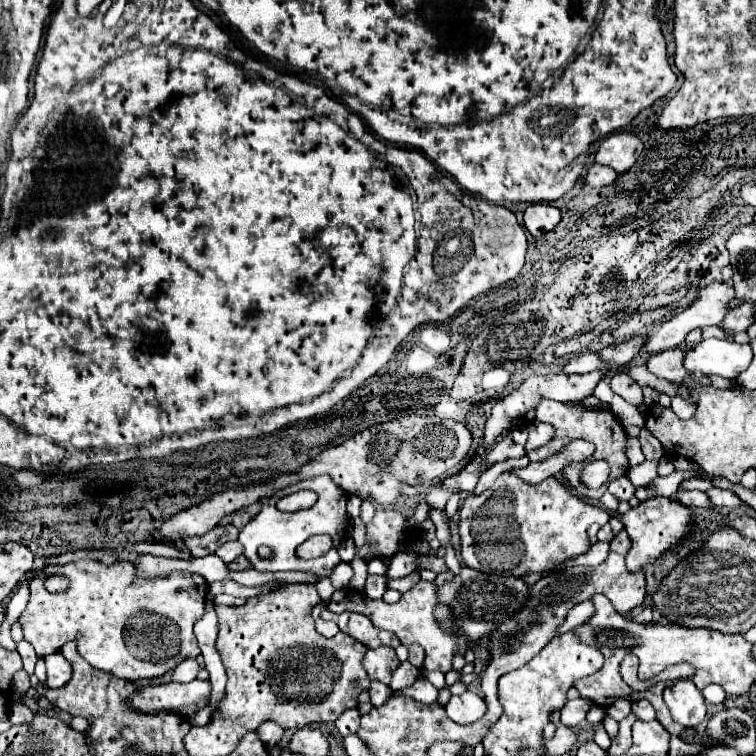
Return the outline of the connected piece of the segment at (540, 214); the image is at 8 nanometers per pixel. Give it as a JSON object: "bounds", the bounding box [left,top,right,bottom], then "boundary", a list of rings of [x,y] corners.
{"bounds":[523,204,561,236],"boundary":[[[529,204],[525,208],[523,224],[533,236],[539,236],[543,232],[553,230],[559,220],[561,220],[559,208],[555,208],[551,204]]]}

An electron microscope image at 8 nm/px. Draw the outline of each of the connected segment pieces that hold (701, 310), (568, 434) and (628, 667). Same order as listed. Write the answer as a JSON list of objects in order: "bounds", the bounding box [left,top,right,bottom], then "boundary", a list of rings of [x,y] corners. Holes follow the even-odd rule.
[{"bounds":[641,282,735,354],"boundary":[[[719,282],[709,284],[707,288],[701,290],[699,298],[697,298],[689,308],[685,308],[683,312],[679,312],[679,314],[673,316],[671,320],[659,324],[657,330],[651,332],[651,334],[647,336],[647,340],[643,342],[641,350],[647,352],[647,354],[657,354],[657,352],[661,352],[661,350],[677,348],[679,344],[685,342],[685,336],[687,336],[691,330],[695,330],[695,328],[705,328],[705,326],[711,326],[711,324],[719,324],[719,322],[727,316],[727,310],[725,310],[727,302],[731,302],[733,298],[735,298],[735,290],[733,290],[733,286],[719,284]]]},{"bounds":[527,398,627,482],"boundary":[[[543,398],[537,408],[535,408],[535,420],[537,422],[547,422],[555,428],[555,438],[537,448],[537,450],[531,450],[527,452],[527,458],[531,462],[535,460],[545,460],[549,458],[551,454],[559,452],[569,440],[575,440],[575,438],[585,438],[589,442],[595,444],[595,454],[593,454],[593,460],[605,460],[609,462],[611,466],[611,474],[609,474],[609,482],[623,476],[627,472],[627,456],[625,456],[625,430],[621,426],[621,422],[617,420],[615,422],[615,416],[613,412],[609,410],[589,410],[589,408],[583,408],[583,406],[575,406],[575,404],[563,404],[563,402],[555,402],[555,400],[547,400]],[[615,424],[617,424],[617,430],[615,430]]]},{"bounds":[621,654,655,692],"boundary":[[[627,654],[623,662],[621,662],[621,676],[623,676],[623,680],[625,680],[633,690],[639,692],[650,688],[655,683],[638,682],[638,666],[639,660],[634,654]]]}]

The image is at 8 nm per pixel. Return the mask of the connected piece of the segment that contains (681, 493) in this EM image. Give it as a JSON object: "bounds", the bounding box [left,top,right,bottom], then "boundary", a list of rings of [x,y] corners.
{"bounds":[675,488,711,506],"boundary":[[[679,488],[675,492],[675,500],[681,502],[683,506],[711,506],[707,494],[705,492],[697,492],[697,490],[683,490],[683,488]]]}

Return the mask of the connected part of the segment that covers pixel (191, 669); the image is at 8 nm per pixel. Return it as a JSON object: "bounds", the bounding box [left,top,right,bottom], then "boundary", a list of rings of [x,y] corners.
{"bounds":[171,660,199,682],"boundary":[[[183,660],[179,666],[171,670],[171,682],[191,682],[197,678],[199,664],[197,660]]]}

